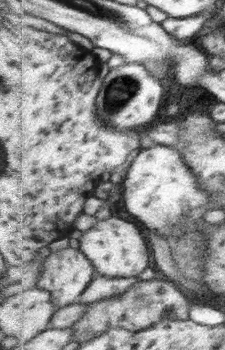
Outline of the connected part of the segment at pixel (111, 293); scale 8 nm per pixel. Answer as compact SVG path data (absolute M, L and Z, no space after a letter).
M97 274L89 283L85 292L81 294L80 302L86 305L91 303L113 298L114 296L126 293L133 285L139 283L140 280L136 276L129 278L106 277Z

